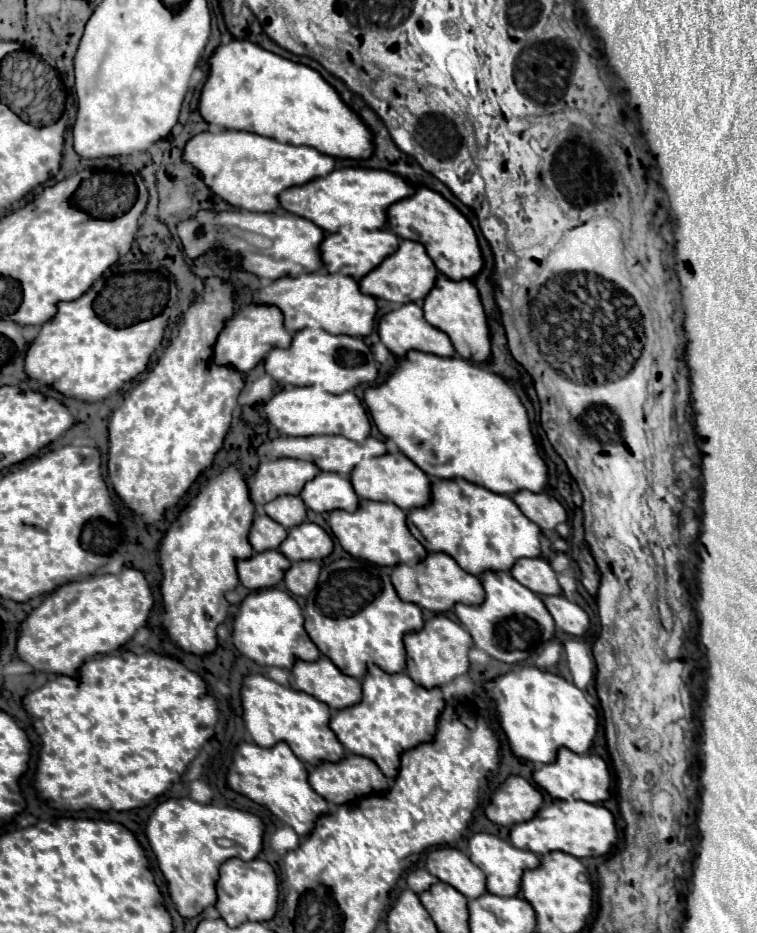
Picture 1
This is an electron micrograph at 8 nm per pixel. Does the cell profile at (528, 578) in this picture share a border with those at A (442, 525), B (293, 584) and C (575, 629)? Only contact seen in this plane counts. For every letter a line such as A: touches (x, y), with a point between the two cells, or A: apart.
A: touches (524, 557)
B: apart
C: touches (550, 594)

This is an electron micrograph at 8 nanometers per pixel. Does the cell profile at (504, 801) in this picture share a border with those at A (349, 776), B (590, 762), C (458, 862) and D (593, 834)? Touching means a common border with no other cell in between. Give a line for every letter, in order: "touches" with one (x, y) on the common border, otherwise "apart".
A: apart
B: touches (538, 787)
C: apart
D: touches (529, 819)

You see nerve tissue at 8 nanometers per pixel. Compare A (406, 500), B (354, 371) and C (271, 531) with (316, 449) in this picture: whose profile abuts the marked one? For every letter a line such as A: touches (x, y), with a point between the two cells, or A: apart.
A: touches (353, 468)
B: apart
C: apart

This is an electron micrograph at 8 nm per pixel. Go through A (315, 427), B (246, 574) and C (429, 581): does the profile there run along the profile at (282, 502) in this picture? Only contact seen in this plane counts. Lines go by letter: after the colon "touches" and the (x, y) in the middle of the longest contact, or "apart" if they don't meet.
A: apart
B: apart
C: apart

